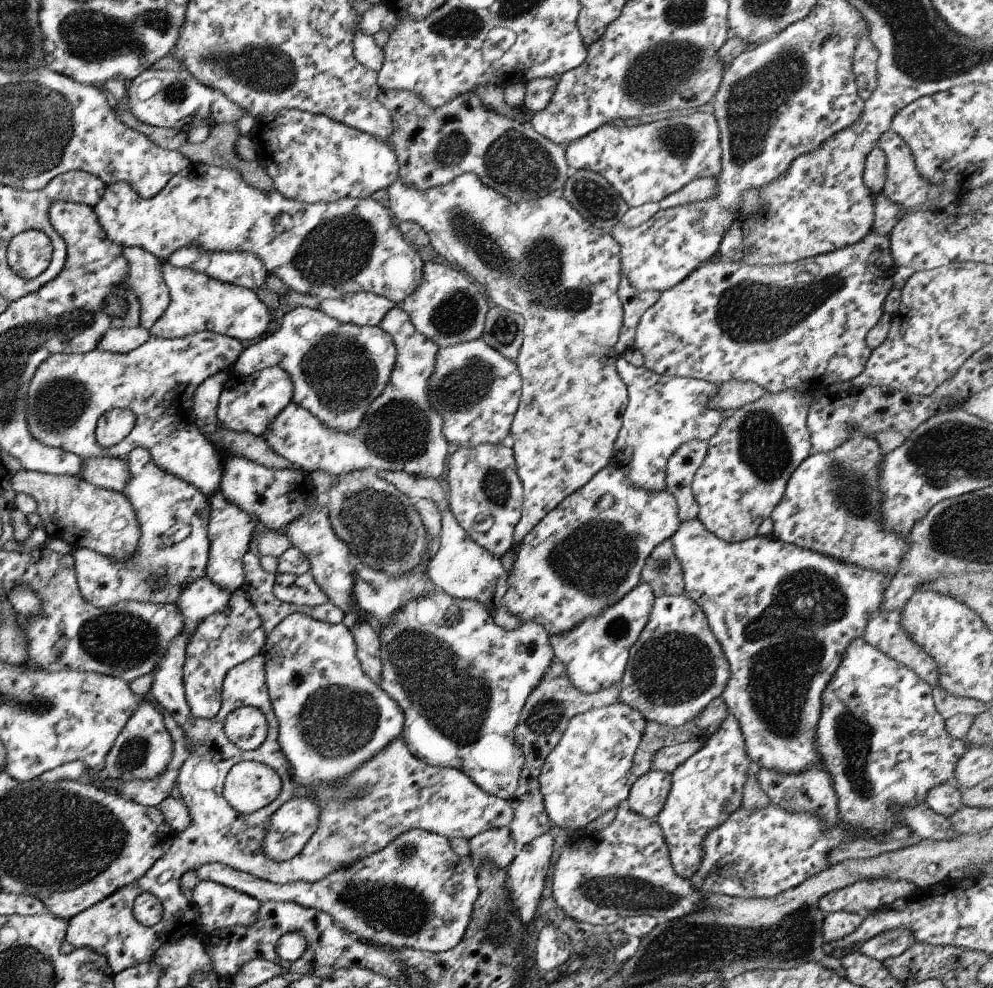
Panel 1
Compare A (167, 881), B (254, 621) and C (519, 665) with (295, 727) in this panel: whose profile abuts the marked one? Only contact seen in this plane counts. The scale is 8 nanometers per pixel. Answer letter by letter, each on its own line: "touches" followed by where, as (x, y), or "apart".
A: touches (293, 775)
B: touches (261, 644)
C: touches (396, 703)

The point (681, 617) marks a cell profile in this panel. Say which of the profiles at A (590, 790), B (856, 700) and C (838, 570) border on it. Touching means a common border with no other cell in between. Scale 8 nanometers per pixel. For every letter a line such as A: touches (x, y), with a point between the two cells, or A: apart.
A: touches (634, 709)
B: apart
C: touches (713, 636)

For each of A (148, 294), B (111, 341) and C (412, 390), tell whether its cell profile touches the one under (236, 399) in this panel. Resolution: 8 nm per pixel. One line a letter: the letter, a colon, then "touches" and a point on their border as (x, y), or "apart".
A: apart
B: apart
C: touches (274, 417)

